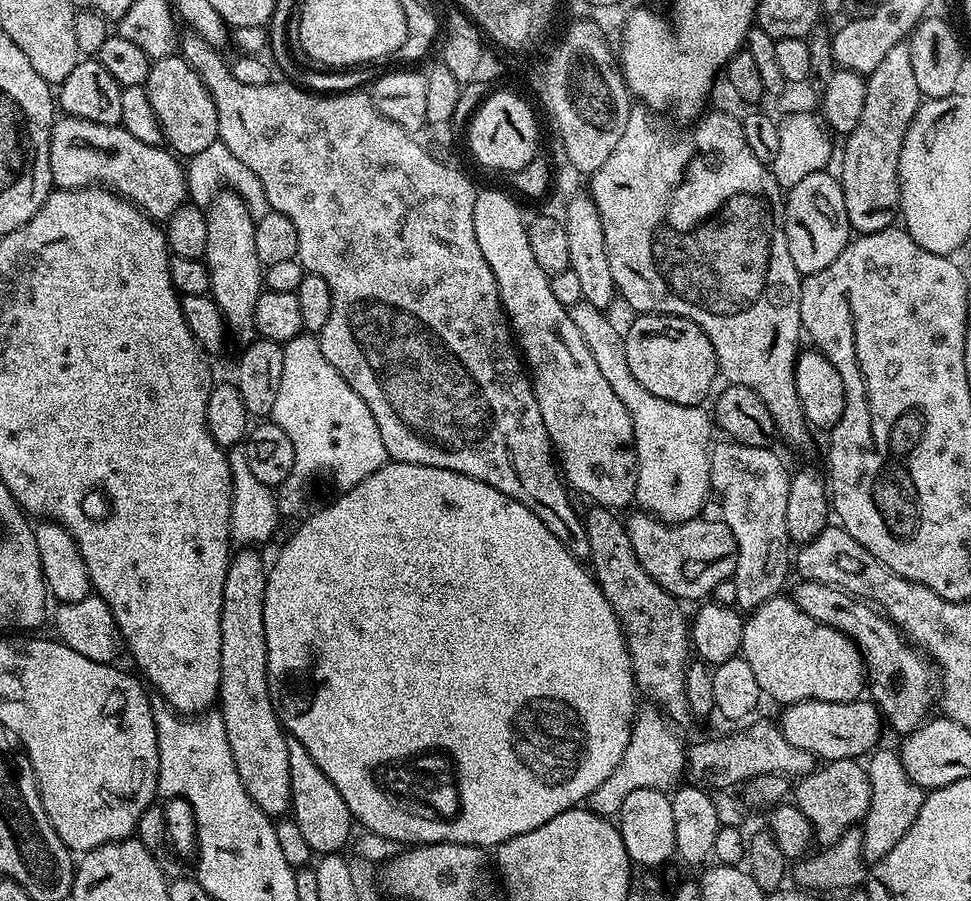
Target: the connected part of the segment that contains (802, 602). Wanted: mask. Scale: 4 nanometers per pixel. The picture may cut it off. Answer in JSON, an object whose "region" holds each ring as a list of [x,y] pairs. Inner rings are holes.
{"region":[[[801,579],[800,585],[790,592],[791,599],[803,612],[818,622],[846,634],[856,642],[864,657],[866,692],[873,704],[880,709],[881,717],[899,734],[907,734],[929,719],[932,708],[931,659],[915,644],[902,635],[899,628],[884,615],[881,609],[867,600],[859,600],[841,588],[822,582]]]}

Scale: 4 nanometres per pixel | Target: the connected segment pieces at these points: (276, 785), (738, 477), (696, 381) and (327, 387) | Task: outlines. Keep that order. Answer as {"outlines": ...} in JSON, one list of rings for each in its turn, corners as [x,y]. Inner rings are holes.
{"outlines":[[[[244,546],[231,553],[226,570],[226,586],[222,586],[222,618],[220,619],[220,694],[218,711],[230,742],[230,754],[234,754],[234,766],[238,766],[238,778],[246,786],[246,794],[254,798],[256,805],[268,816],[280,818],[291,809],[289,737],[280,727],[280,719],[268,693],[266,670],[266,626],[264,625],[264,595],[268,581],[269,565],[259,556],[257,549]]],[[[721,440],[717,441],[711,448],[711,486],[714,496],[718,496],[720,502],[720,508],[722,513],[720,513],[720,518],[723,520],[724,525],[731,531],[735,536],[736,544],[736,566],[735,570],[732,572],[732,581],[734,582],[734,591],[737,592],[737,597],[735,598],[735,607],[742,612],[753,612],[756,608],[762,604],[765,604],[770,597],[779,595],[783,590],[783,586],[788,578],[788,572],[791,573],[792,570],[792,554],[791,551],[788,552],[788,548],[791,549],[792,543],[789,538],[788,531],[786,530],[786,505],[787,505],[787,495],[789,493],[789,482],[791,480],[791,473],[789,469],[786,470],[785,464],[782,462],[781,458],[775,453],[773,449],[760,448],[760,447],[750,447],[745,444],[738,443],[736,441]]],[[[640,314],[636,321],[629,326],[628,332],[623,333],[626,346],[626,362],[630,362],[630,371],[650,394],[658,398],[666,398],[666,402],[678,402],[682,406],[691,404],[703,405],[704,399],[713,391],[712,383],[718,380],[716,367],[716,355],[714,346],[710,346],[710,338],[694,322],[690,322],[681,316],[662,316],[659,314]]],[[[301,334],[282,347],[282,379],[278,382],[278,395],[274,398],[270,420],[285,432],[286,438],[290,438],[294,446],[294,470],[278,488],[279,509],[288,517],[303,506],[304,492],[300,487],[307,480],[315,476],[329,476],[337,484],[337,489],[347,490],[370,478],[370,474],[389,463],[389,459],[382,434],[378,434],[378,422],[374,422],[374,414],[370,414],[370,406],[366,406],[366,402],[354,394],[346,378],[342,378],[342,374],[338,374],[338,370],[326,362],[326,354],[322,354],[319,339],[312,334]]]]}

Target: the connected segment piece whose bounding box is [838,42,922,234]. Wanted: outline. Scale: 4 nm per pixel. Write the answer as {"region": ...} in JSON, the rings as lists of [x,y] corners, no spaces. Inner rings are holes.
{"region":[[[900,43],[894,46],[894,50],[890,50],[890,54],[886,54],[886,58],[882,58],[882,62],[878,62],[878,66],[874,66],[872,72],[866,76],[866,106],[862,106],[862,118],[858,118],[858,126],[854,126],[854,130],[847,133],[844,144],[844,153],[839,153],[838,164],[840,160],[840,172],[838,171],[838,179],[842,186],[842,198],[846,202],[846,218],[851,226],[853,233],[863,234],[865,232],[877,232],[878,230],[886,230],[893,227],[897,223],[898,213],[900,210],[900,175],[898,174],[898,158],[902,154],[902,142],[906,138],[906,130],[910,126],[910,122],[914,118],[914,114],[920,109],[922,103],[922,95],[919,92],[917,79],[914,78],[913,63],[911,62],[911,52],[907,43]]]}

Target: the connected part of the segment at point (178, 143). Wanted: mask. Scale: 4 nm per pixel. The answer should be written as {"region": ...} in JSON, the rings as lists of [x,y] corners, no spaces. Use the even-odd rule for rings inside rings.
{"region":[[[173,54],[152,60],[152,69],[142,87],[146,98],[150,98],[150,106],[154,106],[167,147],[177,157],[198,154],[198,150],[206,150],[210,142],[218,139],[218,110],[214,106],[214,98],[210,98],[202,78],[198,78],[183,56]]]}

